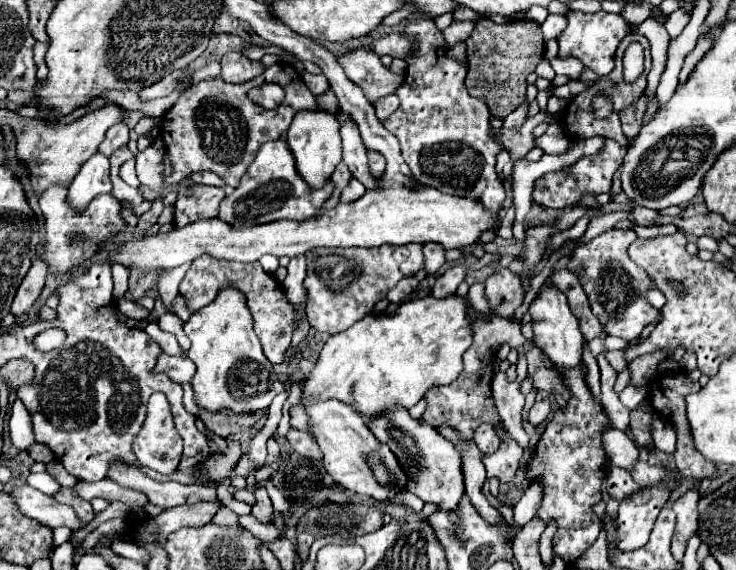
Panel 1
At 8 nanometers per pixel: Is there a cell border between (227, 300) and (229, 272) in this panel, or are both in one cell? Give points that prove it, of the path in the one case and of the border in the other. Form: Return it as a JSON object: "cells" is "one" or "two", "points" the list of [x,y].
{"cells":"two","points":[[202,310],[202,307],[213,303],[214,299],[217,299],[220,291],[233,287],[235,290],[243,293],[248,309],[250,309],[252,314]]}

